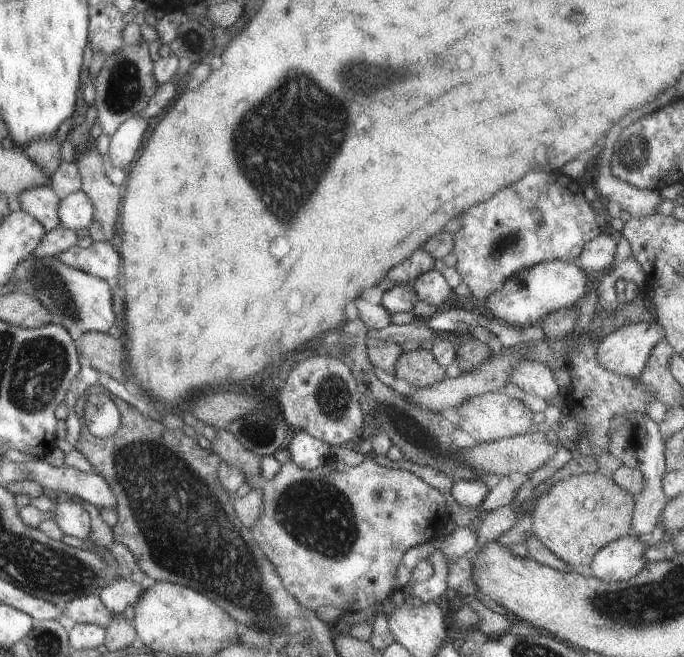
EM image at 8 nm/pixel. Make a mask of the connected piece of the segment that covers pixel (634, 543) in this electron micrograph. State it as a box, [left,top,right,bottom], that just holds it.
[589,535,647,582]

